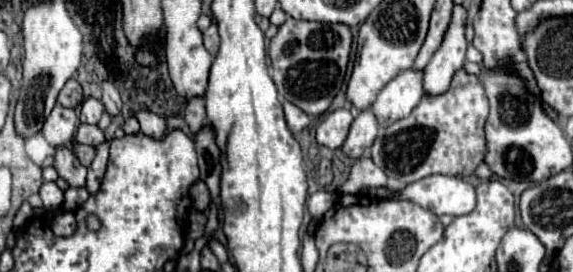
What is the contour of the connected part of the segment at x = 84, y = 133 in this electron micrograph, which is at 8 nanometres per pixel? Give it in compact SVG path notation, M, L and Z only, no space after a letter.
M80 124L78 132L76 132L76 142L80 142L80 144L90 144L90 146L98 148L98 144L102 144L104 140L106 140L104 138L104 132L98 126Z

